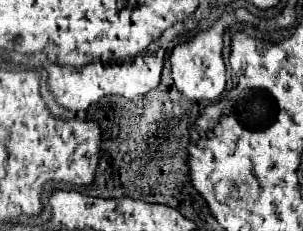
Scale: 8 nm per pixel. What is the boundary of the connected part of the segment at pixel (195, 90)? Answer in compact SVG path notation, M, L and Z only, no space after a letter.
M219 19L211 29L195 35L191 41L181 43L171 53L171 75L175 87L189 99L205 99L217 101L225 91L225 63L223 63L223 31L225 21Z

